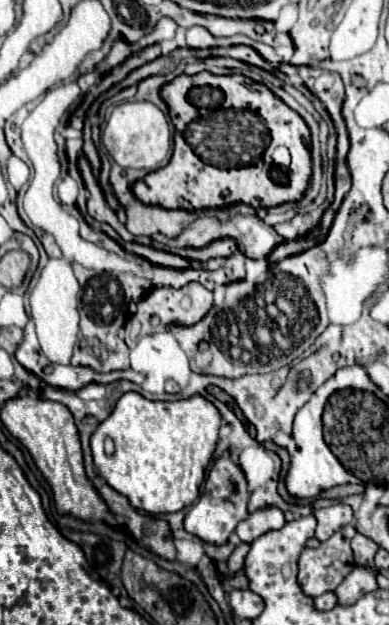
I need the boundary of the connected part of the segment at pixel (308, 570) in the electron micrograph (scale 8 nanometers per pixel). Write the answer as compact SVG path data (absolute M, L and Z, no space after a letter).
M347 524L343 528L339 528L329 540L321 542L317 548L305 548L299 556L299 584L303 588L303 592L307 596L321 596L329 590L335 590L343 578L355 568L355 560L353 560L353 552L351 552L351 538L357 534L357 530Z

